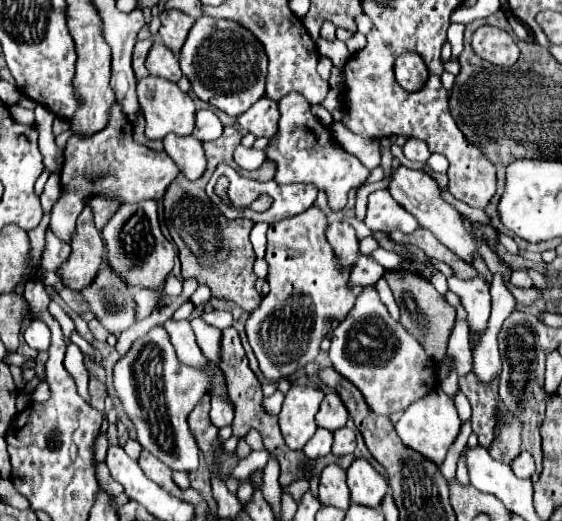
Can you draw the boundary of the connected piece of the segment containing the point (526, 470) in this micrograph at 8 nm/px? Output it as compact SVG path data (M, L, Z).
M523 450L523 452L519 454L519 458L513 460L511 468L513 468L515 476L519 476L519 478L531 478L531 476L535 474L535 462L533 462L533 456L531 456L527 450Z

